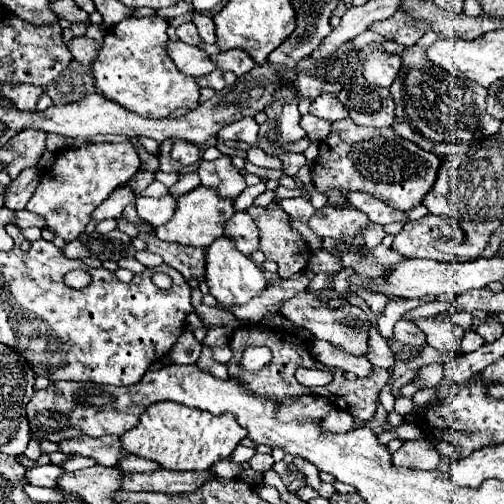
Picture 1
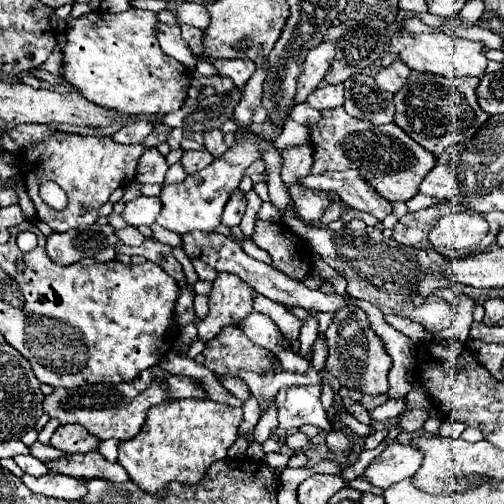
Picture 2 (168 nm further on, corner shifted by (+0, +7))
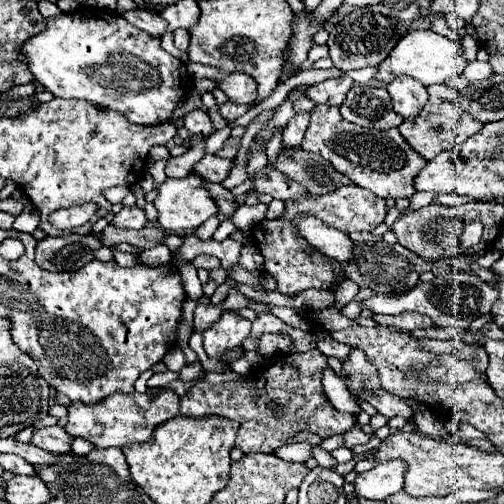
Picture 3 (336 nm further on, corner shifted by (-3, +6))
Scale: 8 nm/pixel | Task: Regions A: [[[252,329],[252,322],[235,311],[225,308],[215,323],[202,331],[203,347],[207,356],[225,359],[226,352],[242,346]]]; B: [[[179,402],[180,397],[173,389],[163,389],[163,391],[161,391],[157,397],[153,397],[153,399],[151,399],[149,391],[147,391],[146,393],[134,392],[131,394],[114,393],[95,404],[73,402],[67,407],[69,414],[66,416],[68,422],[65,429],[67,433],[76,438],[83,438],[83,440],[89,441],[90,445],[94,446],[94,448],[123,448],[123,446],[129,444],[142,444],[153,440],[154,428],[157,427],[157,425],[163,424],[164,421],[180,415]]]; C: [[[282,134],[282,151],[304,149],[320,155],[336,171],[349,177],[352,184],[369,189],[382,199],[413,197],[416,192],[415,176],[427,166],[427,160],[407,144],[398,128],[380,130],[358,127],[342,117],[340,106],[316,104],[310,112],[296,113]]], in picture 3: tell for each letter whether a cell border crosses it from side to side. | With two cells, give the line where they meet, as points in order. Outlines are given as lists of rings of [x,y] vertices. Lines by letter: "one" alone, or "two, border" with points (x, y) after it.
A: one
B: one
C: two, border (310, 112), (302, 138), (302, 148)

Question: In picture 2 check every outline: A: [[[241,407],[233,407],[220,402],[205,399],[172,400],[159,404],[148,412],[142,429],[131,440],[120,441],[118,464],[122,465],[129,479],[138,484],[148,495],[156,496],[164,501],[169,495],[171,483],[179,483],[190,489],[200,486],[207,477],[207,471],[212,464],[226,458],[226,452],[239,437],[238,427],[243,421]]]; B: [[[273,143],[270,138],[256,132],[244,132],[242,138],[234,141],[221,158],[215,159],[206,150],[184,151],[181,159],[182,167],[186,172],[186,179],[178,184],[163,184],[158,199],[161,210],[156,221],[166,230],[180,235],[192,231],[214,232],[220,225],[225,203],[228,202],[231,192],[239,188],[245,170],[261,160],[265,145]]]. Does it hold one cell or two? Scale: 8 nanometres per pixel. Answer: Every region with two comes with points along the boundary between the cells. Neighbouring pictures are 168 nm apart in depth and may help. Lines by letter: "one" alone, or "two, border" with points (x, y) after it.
A: one
B: two, border (215, 159), (205, 167), (187, 175)

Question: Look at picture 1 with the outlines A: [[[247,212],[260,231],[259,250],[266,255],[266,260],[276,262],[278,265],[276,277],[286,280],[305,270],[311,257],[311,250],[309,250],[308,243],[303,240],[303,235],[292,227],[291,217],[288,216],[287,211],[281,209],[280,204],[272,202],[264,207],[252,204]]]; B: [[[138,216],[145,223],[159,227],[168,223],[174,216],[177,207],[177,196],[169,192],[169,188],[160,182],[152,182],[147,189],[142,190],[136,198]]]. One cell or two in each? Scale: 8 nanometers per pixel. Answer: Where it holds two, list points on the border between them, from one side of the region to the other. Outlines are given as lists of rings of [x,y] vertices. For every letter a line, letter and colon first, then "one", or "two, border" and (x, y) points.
A: one
B: two, border (169, 192), (161, 196), (141, 196)

